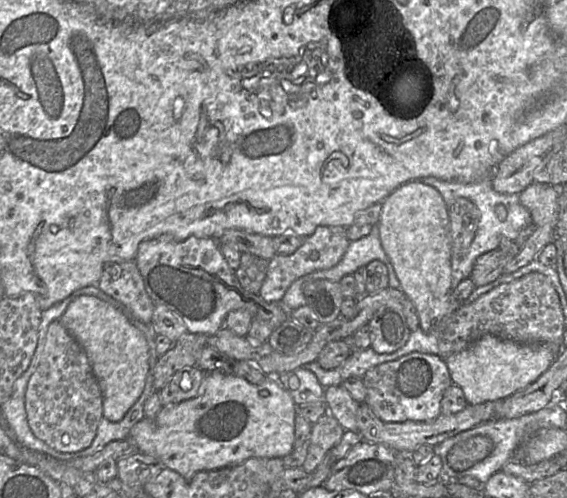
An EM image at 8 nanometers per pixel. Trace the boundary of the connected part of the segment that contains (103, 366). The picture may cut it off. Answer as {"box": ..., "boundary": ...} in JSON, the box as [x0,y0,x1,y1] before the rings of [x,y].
{"box":[60,295,149,421],"boundary":[[[93,295],[74,299],[60,321],[87,354],[102,393],[103,417],[120,421],[143,392],[149,371],[148,344],[135,326],[135,321],[141,321],[121,302],[106,302]]]}

